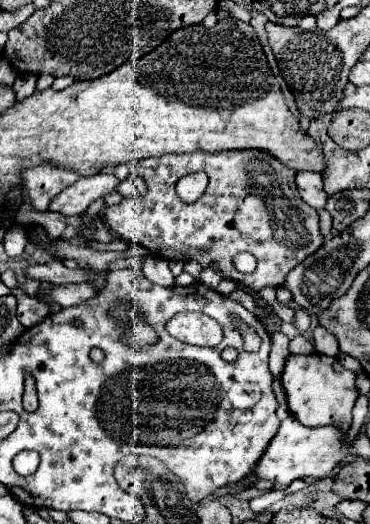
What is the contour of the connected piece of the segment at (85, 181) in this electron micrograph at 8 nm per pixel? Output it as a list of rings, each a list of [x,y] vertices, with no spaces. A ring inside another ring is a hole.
[[[95,174],[89,178],[79,178],[75,184],[67,186],[55,200],[51,200],[49,212],[59,212],[63,216],[77,216],[85,212],[89,204],[105,194],[115,192],[119,186],[113,174]]]

